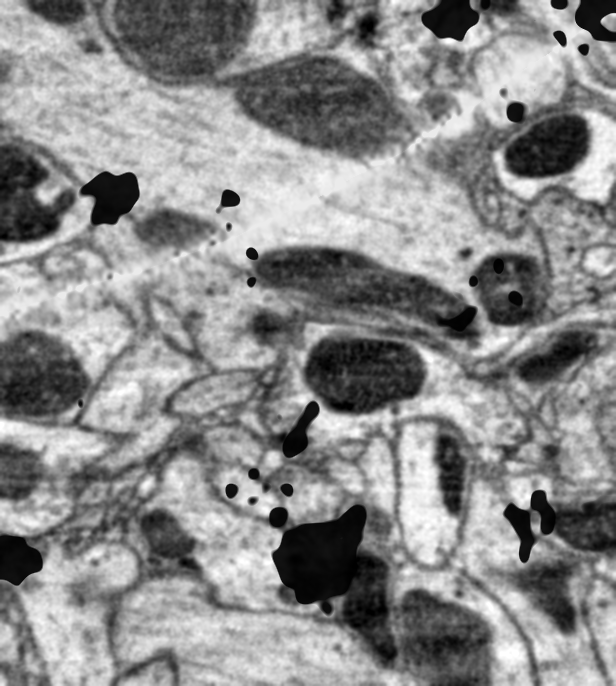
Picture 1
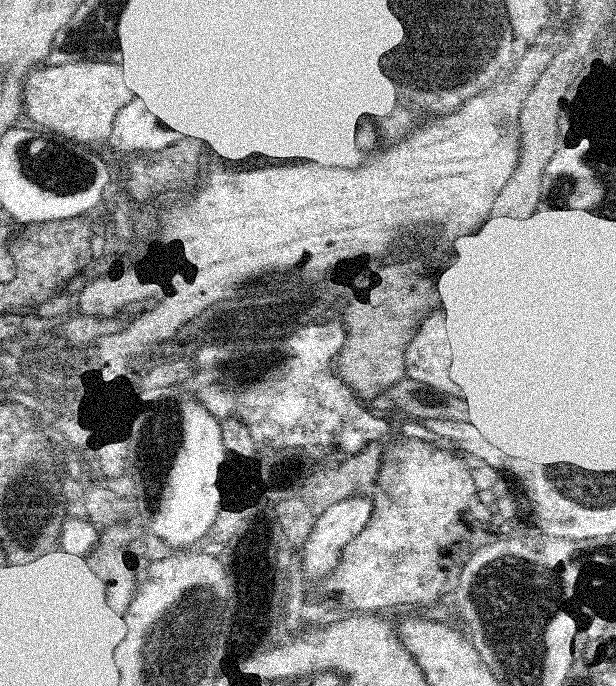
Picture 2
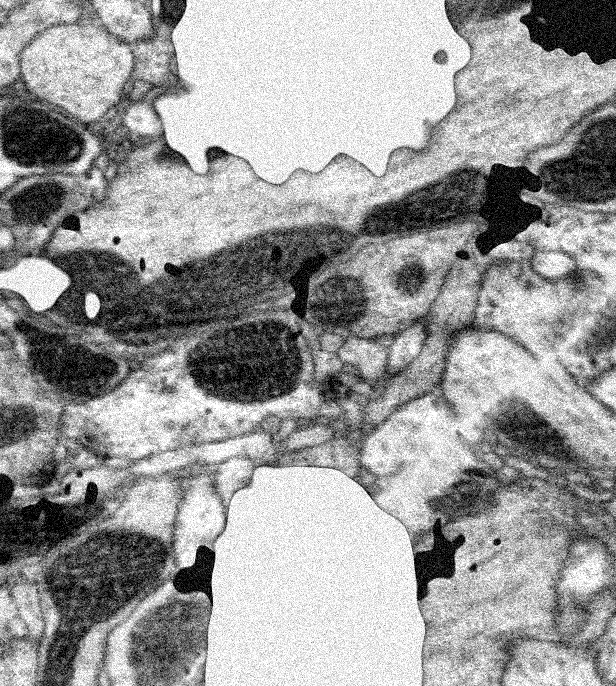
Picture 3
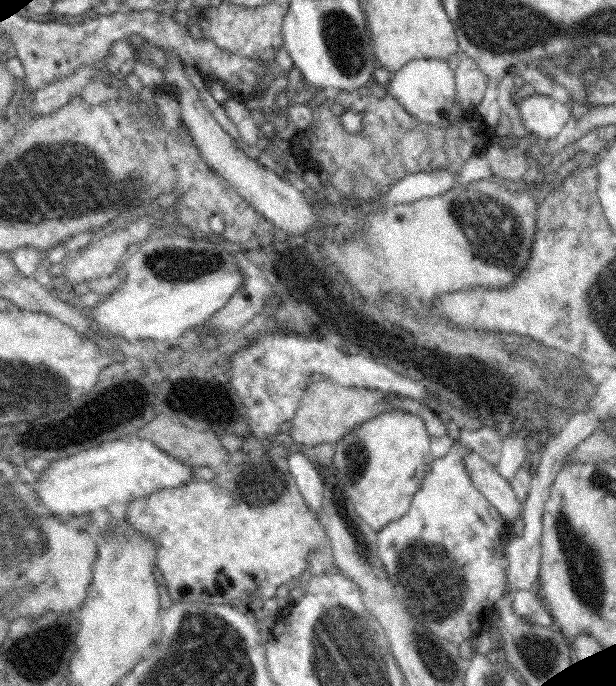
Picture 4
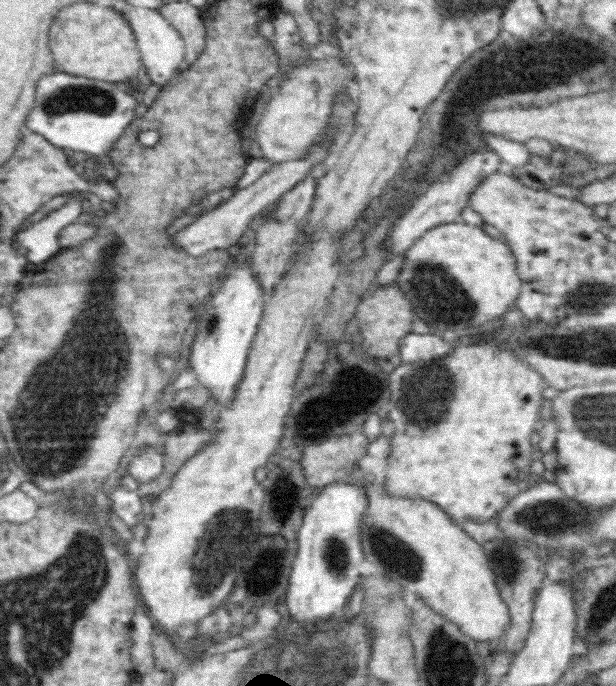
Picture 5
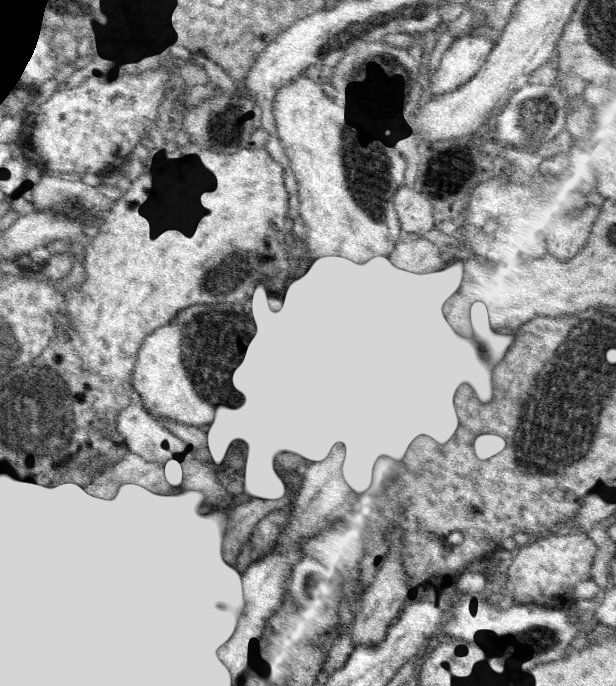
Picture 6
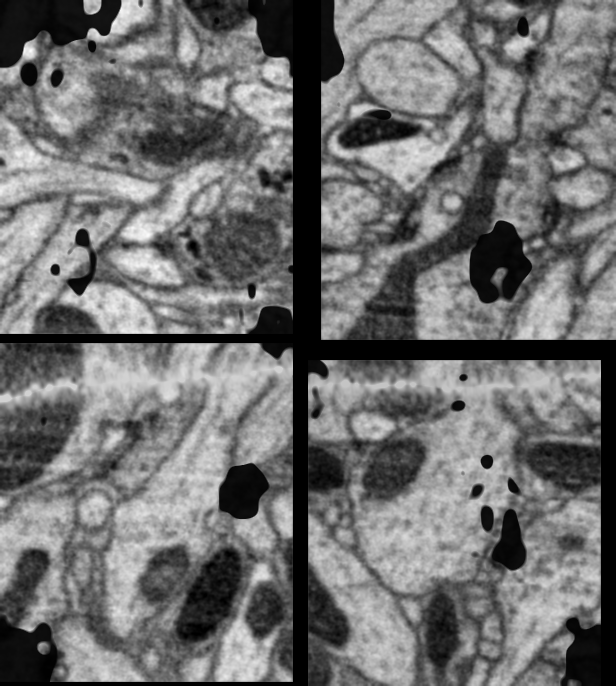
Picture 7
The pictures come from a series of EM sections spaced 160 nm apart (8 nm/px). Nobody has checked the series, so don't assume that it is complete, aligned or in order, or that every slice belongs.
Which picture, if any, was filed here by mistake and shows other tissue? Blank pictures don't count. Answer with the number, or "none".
none

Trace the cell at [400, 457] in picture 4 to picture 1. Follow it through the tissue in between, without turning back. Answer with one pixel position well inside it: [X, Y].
[132, 400]

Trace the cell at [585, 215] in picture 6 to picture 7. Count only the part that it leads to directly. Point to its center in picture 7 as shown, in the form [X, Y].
[94, 510]

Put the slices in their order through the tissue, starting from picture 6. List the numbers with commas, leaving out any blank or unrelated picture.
6, 7, 5, 4, 2, 1, 3

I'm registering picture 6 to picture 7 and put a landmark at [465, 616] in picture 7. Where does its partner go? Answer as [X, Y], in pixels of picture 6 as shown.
[213, 96]

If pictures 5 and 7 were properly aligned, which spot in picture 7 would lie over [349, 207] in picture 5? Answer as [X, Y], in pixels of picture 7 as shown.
[6, 265]

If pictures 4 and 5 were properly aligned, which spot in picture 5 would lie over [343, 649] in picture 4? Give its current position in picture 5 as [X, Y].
[609, 417]

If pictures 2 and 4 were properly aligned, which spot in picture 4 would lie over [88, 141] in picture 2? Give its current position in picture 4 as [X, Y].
[382, 61]

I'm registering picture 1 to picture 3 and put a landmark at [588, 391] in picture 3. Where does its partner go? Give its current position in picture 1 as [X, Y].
[41, 452]

